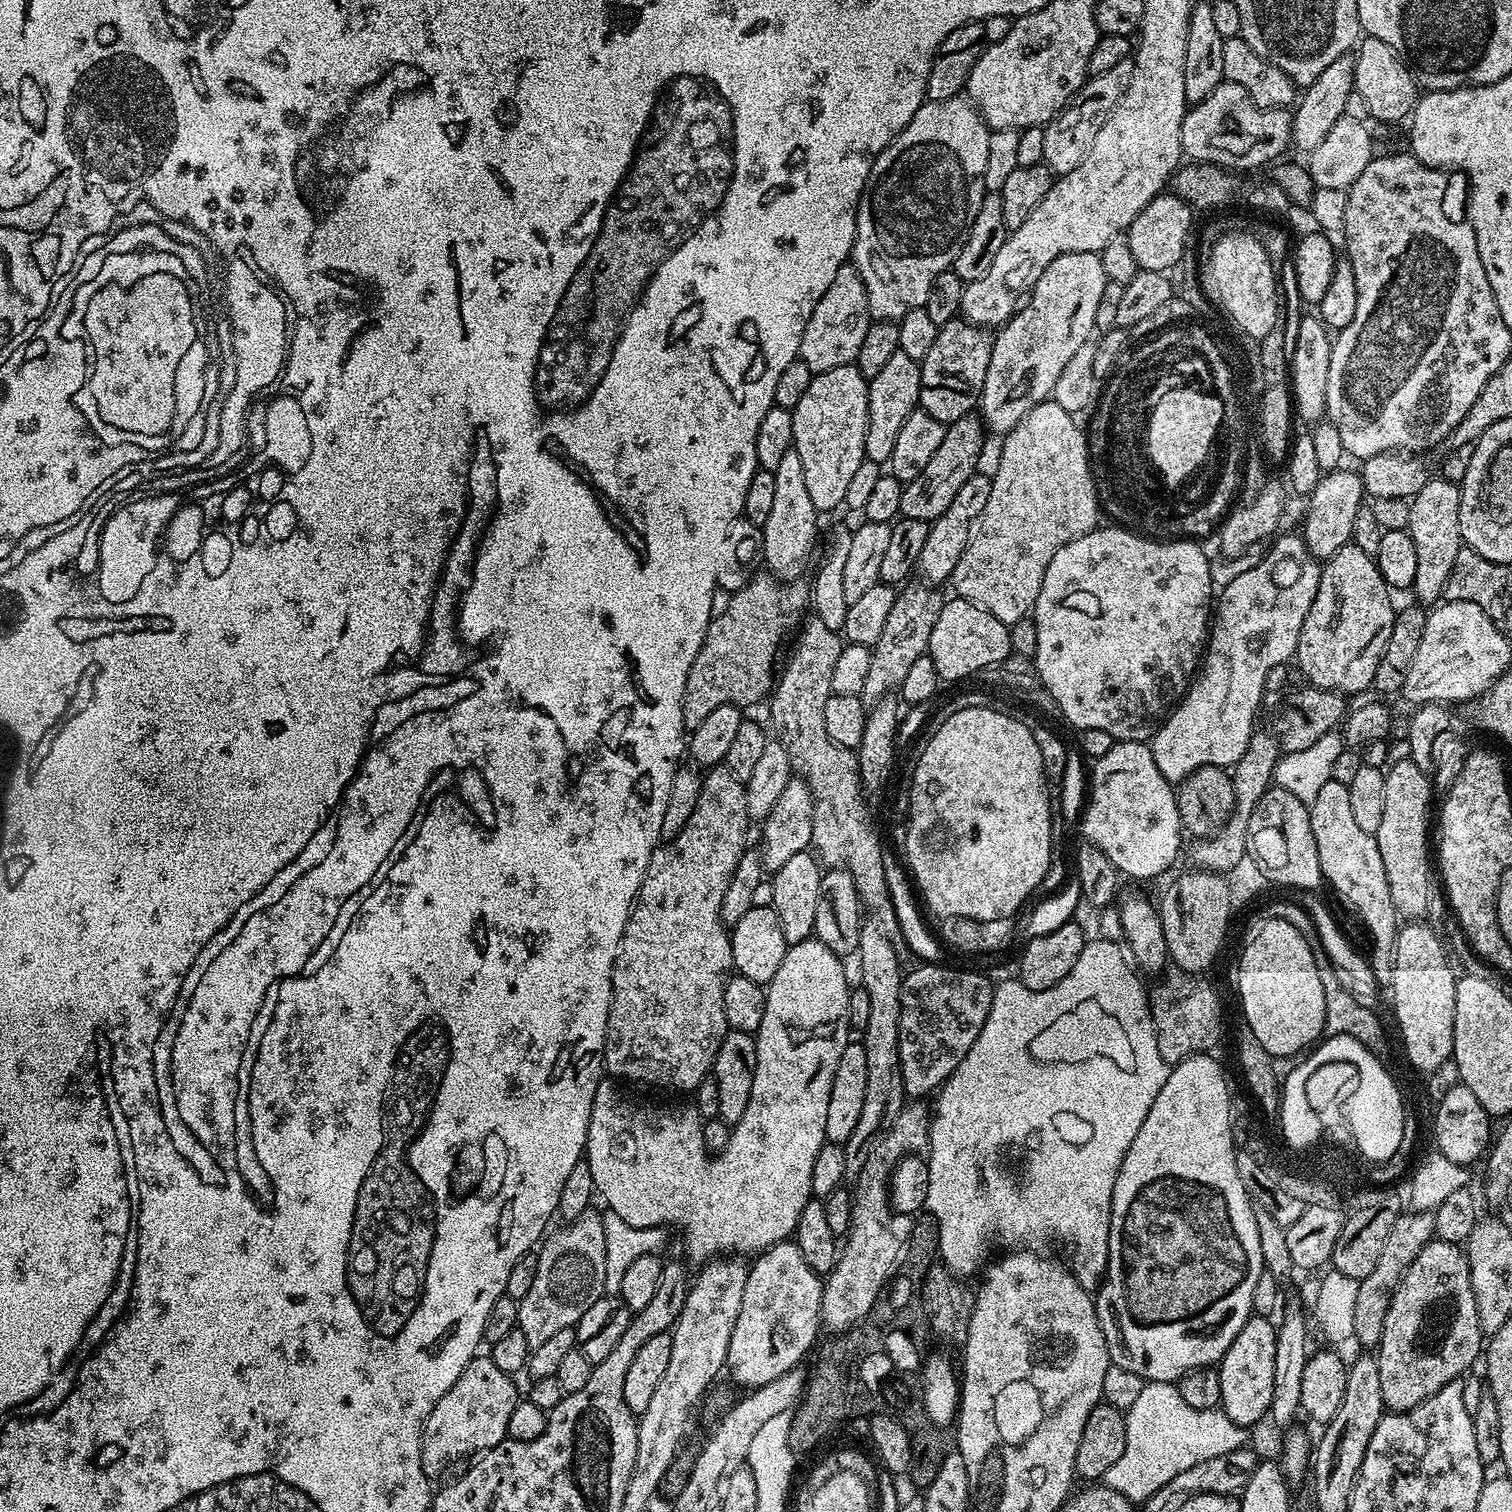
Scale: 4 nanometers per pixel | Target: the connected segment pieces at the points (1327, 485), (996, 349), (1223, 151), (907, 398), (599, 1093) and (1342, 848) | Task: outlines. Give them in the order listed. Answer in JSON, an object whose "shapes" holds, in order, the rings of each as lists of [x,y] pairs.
{"shapes":[[[[1341,466],[1335,472],[1321,475],[1318,486],[1308,496],[1308,509],[1304,515],[1302,535],[1310,554],[1323,562],[1338,554],[1342,546],[1349,544],[1354,530],[1354,517],[1365,503],[1366,493],[1359,471],[1347,472]]],[[[1095,252],[1062,254],[1042,270],[1042,278],[1038,278],[1027,297],[1028,308],[1021,307],[995,333],[992,342],[990,366],[978,405],[989,433],[1007,434],[1034,406],[1051,397],[1066,362],[1093,335],[1098,302],[1108,282],[1106,270],[1102,270],[1102,262]]],[[[1225,82],[1216,87],[1206,98],[1202,98],[1202,102],[1191,105],[1185,111],[1180,150],[1192,162],[1216,164],[1219,168],[1229,170],[1256,168],[1259,164],[1269,163],[1268,165],[1271,165],[1273,162],[1279,161],[1283,157],[1280,155],[1283,154],[1284,147],[1286,149],[1289,147],[1291,138],[1291,111],[1283,108],[1260,108],[1254,102],[1254,98],[1250,98],[1250,94],[1246,94],[1246,90],[1242,90],[1242,86]]],[[[902,351],[886,361],[882,371],[874,374],[874,378],[868,381],[868,425],[866,426],[866,442],[864,443],[864,455],[876,464],[884,466],[891,461],[894,454],[894,442],[898,442],[898,434],[902,430],[902,422],[910,418],[912,412],[917,411],[920,402],[920,366],[918,361],[910,358],[909,354]]],[[[815,938],[803,940],[791,945],[782,958],[782,966],[778,966],[778,974],[766,985],[766,1014],[762,1014],[762,1026],[756,1031],[756,1069],[754,1070],[754,1086],[750,1086],[750,1103],[746,1105],[746,1114],[737,1124],[731,1125],[732,1133],[730,1142],[721,1152],[711,1156],[704,1148],[702,1142],[702,1130],[704,1129],[702,1117],[695,1107],[667,1108],[664,1104],[639,1104],[631,1100],[619,1083],[611,1079],[601,1079],[600,1085],[594,1090],[594,1102],[590,1110],[590,1126],[588,1127],[588,1147],[586,1159],[590,1166],[590,1174],[594,1174],[596,1191],[608,1205],[607,1211],[624,1217],[625,1222],[635,1228],[664,1228],[673,1224],[684,1231],[684,1248],[688,1251],[690,1259],[696,1266],[719,1257],[721,1254],[744,1254],[740,1252],[752,1252],[759,1254],[767,1248],[773,1248],[776,1244],[783,1244],[795,1233],[798,1214],[802,1214],[802,1206],[806,1206],[808,1200],[813,1199],[810,1186],[810,1174],[814,1170],[814,1158],[818,1158],[818,1150],[828,1140],[826,1134],[826,1110],[830,1107],[830,1086],[834,1082],[834,1070],[838,1070],[838,1058],[842,1058],[842,1050],[850,1042],[850,1025],[848,1023],[848,993],[850,983],[844,973],[845,961],[836,956],[822,941]]],[[[1332,779],[1318,790],[1318,798],[1308,805],[1310,830],[1314,830],[1314,842],[1318,846],[1320,874],[1340,896],[1352,903],[1362,923],[1372,935],[1372,956],[1370,963],[1380,986],[1391,985],[1392,960],[1396,956],[1396,933],[1398,917],[1394,902],[1390,902],[1390,885],[1386,882],[1386,866],[1382,866],[1382,854],[1378,854],[1375,836],[1361,830],[1350,810],[1350,790]]]]}

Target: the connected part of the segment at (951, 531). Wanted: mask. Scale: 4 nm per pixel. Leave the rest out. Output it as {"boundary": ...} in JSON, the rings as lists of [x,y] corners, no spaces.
{"boundary":[[[977,472],[972,475],[958,490],[957,497],[951,502],[946,514],[940,515],[931,523],[917,564],[917,573],[923,577],[921,578],[923,581],[938,586],[941,585],[940,582],[945,583],[951,579],[954,567],[965,552],[969,538],[972,537],[972,531],[982,514],[982,509],[986,506],[987,499],[990,498],[991,485],[992,479],[987,473],[984,475],[983,472]]]}

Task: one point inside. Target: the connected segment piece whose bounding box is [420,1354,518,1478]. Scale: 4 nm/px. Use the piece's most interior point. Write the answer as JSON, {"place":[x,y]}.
{"place":[475,1413]}

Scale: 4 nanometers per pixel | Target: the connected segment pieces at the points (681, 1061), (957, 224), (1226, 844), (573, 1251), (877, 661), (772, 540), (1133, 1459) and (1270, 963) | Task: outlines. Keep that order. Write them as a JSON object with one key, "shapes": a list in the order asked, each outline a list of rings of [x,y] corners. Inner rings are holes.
{"shapes":[[[[712,766],[703,773],[702,794],[698,794],[698,806],[694,806],[694,814],[690,814],[690,822],[682,826],[682,830],[674,839],[661,843],[656,853],[650,858],[644,881],[640,887],[632,915],[628,917],[628,925],[620,939],[620,952],[616,955],[616,965],[612,967],[612,1001],[608,1011],[608,1025],[604,1039],[603,1067],[607,1075],[624,1080],[641,1080],[644,1084],[657,1084],[660,1088],[677,1088],[680,1092],[691,1093],[710,1075],[712,1063],[716,1060],[718,1046],[722,1046],[722,1038],[730,1030],[726,1022],[724,995],[726,982],[733,975],[732,937],[729,929],[720,921],[722,898],[726,895],[726,886],[730,886],[730,878],[734,874],[734,866],[738,866],[738,858],[742,858],[746,847],[744,839],[748,836],[748,811],[746,810],[745,781],[734,778],[730,770],[723,766]]],[[[955,96],[949,100],[925,99],[914,118],[878,154],[856,208],[856,237],[850,257],[866,286],[872,320],[899,322],[908,311],[923,308],[934,278],[951,269],[986,195],[984,175],[989,150],[988,123],[971,102]]],[[[1253,731],[1246,754],[1231,769],[1230,775],[1236,785],[1236,808],[1230,813],[1227,820],[1216,829],[1215,832],[1197,839],[1192,848],[1192,860],[1197,869],[1206,872],[1221,874],[1230,873],[1234,866],[1248,855],[1248,827],[1250,826],[1250,814],[1254,814],[1254,806],[1273,787],[1272,775],[1276,769],[1276,763],[1280,760],[1282,749],[1280,740],[1275,731]]],[[[589,1210],[578,1214],[578,1218],[567,1221],[560,1228],[549,1231],[546,1239],[538,1248],[538,1266],[534,1274],[534,1282],[530,1285],[530,1290],[522,1299],[518,1301],[517,1325],[526,1334],[526,1342],[529,1349],[542,1346],[553,1334],[558,1334],[558,1330],[575,1328],[576,1324],[598,1302],[600,1296],[605,1295],[604,1283],[606,1282],[606,1230],[604,1229],[604,1217],[596,1210]]],[[[907,583],[895,598],[894,607],[886,618],[885,629],[878,642],[872,646],[869,674],[861,692],[865,703],[873,704],[895,691],[910,670],[916,658],[927,653],[931,631],[944,605],[944,596],[936,588]]],[[[793,450],[782,458],[778,470],[774,472],[774,503],[770,506],[770,518],[763,524],[764,555],[763,563],[773,576],[792,582],[804,568],[812,547],[816,544],[816,519],[818,513],[814,501],[806,491],[806,477],[802,470],[802,458]]],[[[1148,1382],[1145,1383],[1141,1396],[1134,1406],[1126,1409],[1126,1450],[1122,1450],[1122,1458],[1106,1470],[1102,1483],[1110,1490],[1118,1490],[1128,1500],[1143,1502],[1150,1498],[1159,1488],[1167,1488],[1169,1482],[1182,1470],[1190,1470],[1190,1466],[1198,1466],[1198,1462],[1206,1462],[1206,1458],[1218,1458],[1222,1454],[1230,1454],[1234,1450],[1245,1447],[1245,1429],[1230,1422],[1228,1415],[1220,1408],[1210,1410],[1194,1410],[1194,1406],[1186,1406],[1179,1387],[1175,1383]]],[[[1272,920],[1239,953],[1238,965],[1240,1007],[1254,1038],[1262,1042],[1269,1056],[1292,1056],[1311,1049],[1324,1032],[1326,998],[1306,938],[1290,922]]]]}

